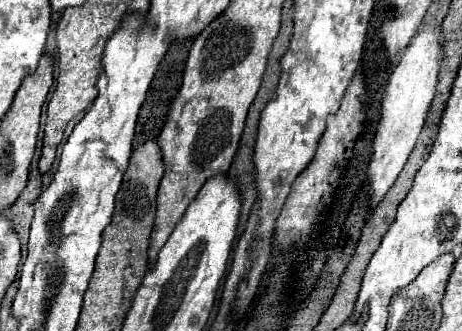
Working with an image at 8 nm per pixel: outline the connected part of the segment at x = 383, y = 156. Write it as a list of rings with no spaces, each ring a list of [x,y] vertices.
[[[435,20],[423,24],[423,28],[411,38],[409,46],[405,48],[397,68],[393,70],[383,102],[381,102],[381,120],[377,124],[377,134],[373,142],[373,156],[367,168],[367,182],[371,186],[369,190],[369,208],[373,210],[381,198],[387,194],[387,190],[393,186],[395,178],[403,170],[421,130],[427,118],[427,112],[431,108],[433,96],[435,96],[435,84],[439,80],[443,60],[443,32],[441,24]]]

